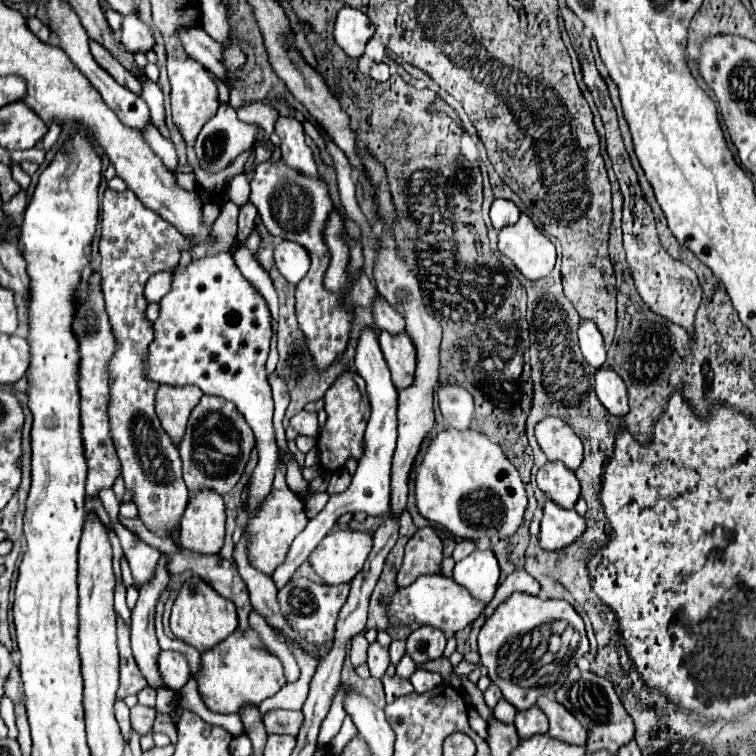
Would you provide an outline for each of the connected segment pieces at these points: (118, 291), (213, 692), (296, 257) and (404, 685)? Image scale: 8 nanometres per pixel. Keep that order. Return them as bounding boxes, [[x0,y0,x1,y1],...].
[[100,190,190,538],[194,628,286,714],[274,240,310,284],[382,676,414,702]]

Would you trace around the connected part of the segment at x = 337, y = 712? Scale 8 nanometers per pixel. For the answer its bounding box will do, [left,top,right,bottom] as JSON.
[318,692,346,748]

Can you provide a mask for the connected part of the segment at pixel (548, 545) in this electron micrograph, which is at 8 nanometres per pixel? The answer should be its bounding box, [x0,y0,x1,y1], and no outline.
[540,500,586,552]

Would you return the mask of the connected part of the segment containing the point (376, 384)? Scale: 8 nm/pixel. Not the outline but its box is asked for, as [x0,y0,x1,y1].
[272,330,398,588]

